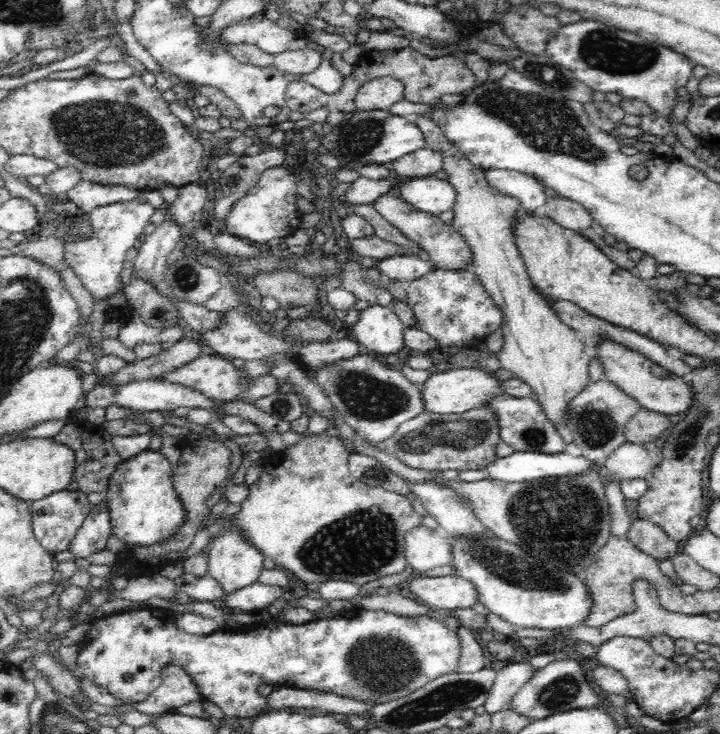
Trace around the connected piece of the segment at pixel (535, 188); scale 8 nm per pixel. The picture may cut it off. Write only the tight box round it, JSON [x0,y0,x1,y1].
[484,169,546,214]

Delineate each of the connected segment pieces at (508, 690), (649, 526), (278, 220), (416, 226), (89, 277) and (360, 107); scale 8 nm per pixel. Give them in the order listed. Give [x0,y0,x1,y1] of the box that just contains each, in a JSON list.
[[483,660,537,715],[625,518,682,561],[225,165,303,246],[372,192,473,270],[64,198,156,302],[355,76,404,111]]

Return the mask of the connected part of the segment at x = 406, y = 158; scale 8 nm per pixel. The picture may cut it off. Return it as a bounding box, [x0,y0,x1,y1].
[392,147,442,179]

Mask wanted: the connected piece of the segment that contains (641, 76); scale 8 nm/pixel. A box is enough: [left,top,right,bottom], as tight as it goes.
[544,19,695,119]

